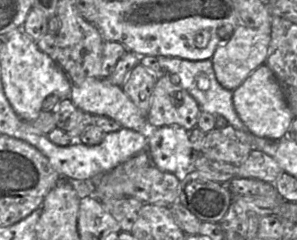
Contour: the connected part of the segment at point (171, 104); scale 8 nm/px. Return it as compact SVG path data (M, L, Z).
M169 74L157 80L151 98L150 109L147 113L147 122L150 127L179 125L187 131L197 127L200 108L197 101L179 84L175 84Z

